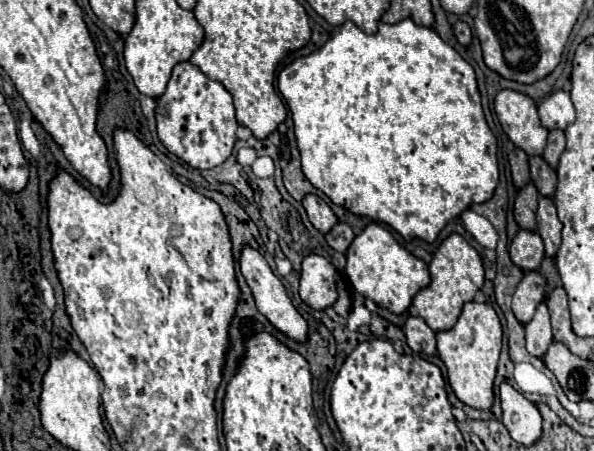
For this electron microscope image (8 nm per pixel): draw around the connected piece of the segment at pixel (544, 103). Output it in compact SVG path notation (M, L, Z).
M555 90L539 102L539 118L547 130L561 128L575 120L575 106L565 90Z

